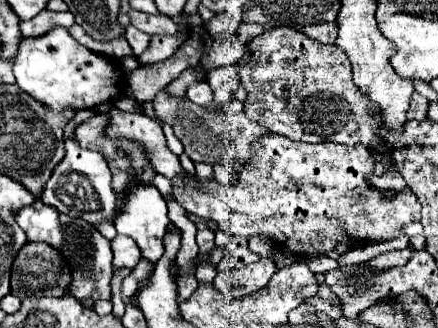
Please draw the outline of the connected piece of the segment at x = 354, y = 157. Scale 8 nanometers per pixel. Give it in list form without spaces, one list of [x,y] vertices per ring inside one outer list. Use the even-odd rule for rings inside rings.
[[[116,107],[110,109],[110,123],[104,129],[104,135],[108,139],[128,139],[144,149],[144,153],[150,159],[150,165],[156,173],[164,175],[172,183],[174,199],[188,211],[204,219],[218,221],[220,227],[228,235],[238,237],[270,237],[274,245],[278,245],[282,251],[296,253],[298,259],[314,257],[314,255],[326,255],[330,251],[336,251],[338,245],[362,245],[370,239],[396,239],[402,233],[402,227],[408,223],[414,223],[420,219],[420,201],[410,191],[396,191],[394,197],[386,197],[386,191],[376,189],[370,185],[370,175],[374,175],[374,161],[366,147],[362,145],[336,145],[336,143],[302,143],[302,141],[290,141],[288,137],[268,133],[258,137],[252,143],[252,159],[238,169],[238,181],[232,187],[224,187],[218,183],[218,179],[198,179],[196,175],[190,175],[182,169],[178,157],[166,147],[166,139],[162,133],[162,127],[152,121],[146,115],[140,113],[126,113]],[[180,177],[184,181],[184,187],[178,187],[174,179]]]

